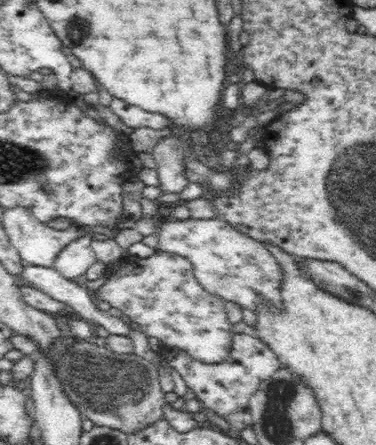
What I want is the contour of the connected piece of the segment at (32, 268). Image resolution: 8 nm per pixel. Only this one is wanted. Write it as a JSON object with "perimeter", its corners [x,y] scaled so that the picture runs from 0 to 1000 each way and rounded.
{"perimeter":[[[77,593],[61,602],[59,629],[61,640],[90,643],[90,647],[106,649],[128,665],[170,681],[170,685],[181,685],[186,697],[197,699],[207,715],[245,728],[250,735],[263,730],[277,733],[295,753],[351,755],[362,764],[378,764],[359,737],[340,735],[322,715],[293,708],[287,699],[261,694],[237,649],[221,647],[197,631],[168,622],[160,611],[141,600]]]}

